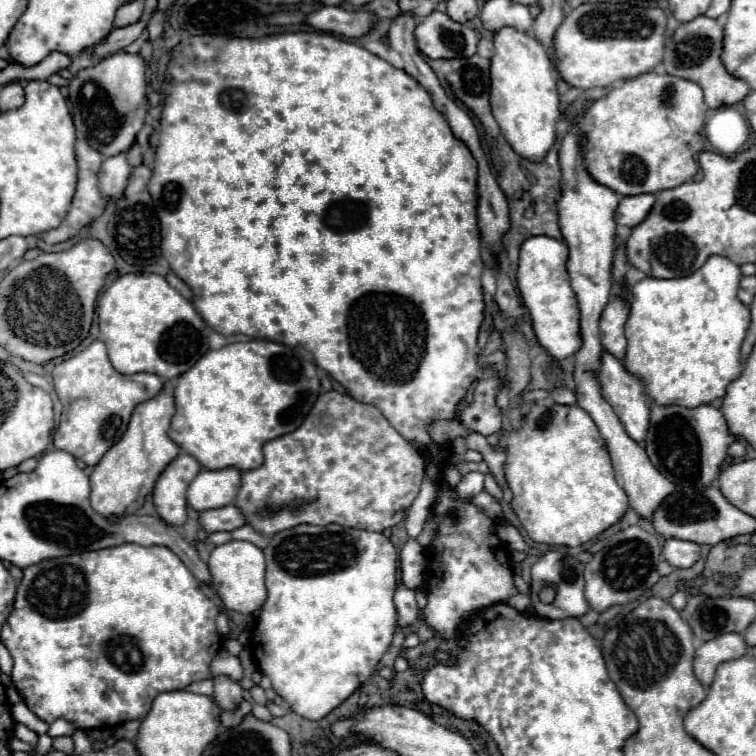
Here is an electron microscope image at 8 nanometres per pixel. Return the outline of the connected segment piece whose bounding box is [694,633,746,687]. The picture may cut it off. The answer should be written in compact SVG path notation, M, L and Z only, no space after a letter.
M726 633L712 641L706 641L694 655L694 675L696 679L708 687L714 681L716 667L722 661L738 659L746 653L746 643L740 633Z

